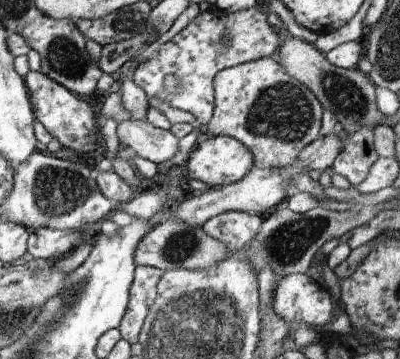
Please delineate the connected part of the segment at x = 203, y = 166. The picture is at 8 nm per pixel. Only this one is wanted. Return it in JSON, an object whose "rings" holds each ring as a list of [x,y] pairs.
{"rings":[[[215,136],[194,146],[184,165],[186,176],[211,187],[241,181],[253,169],[253,155],[240,141]]]}

